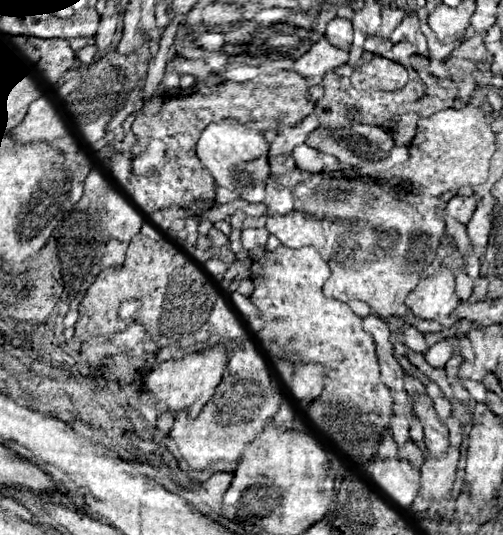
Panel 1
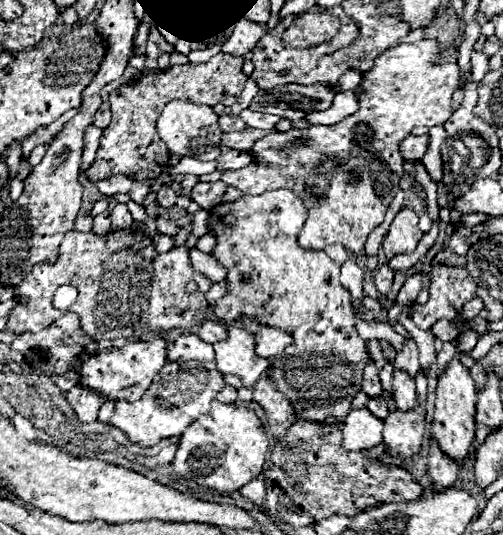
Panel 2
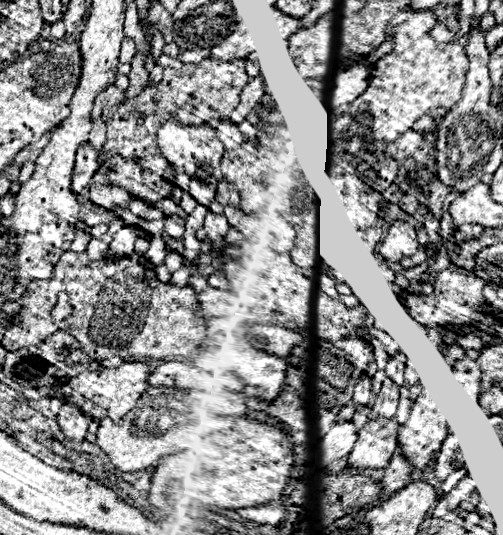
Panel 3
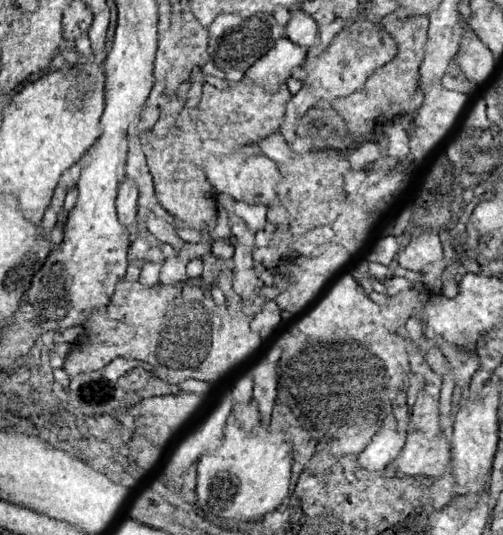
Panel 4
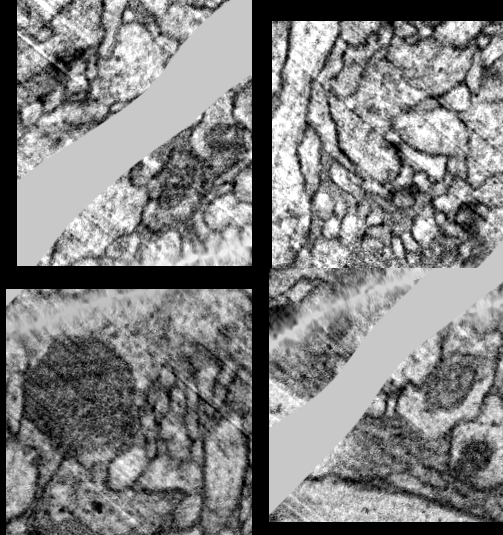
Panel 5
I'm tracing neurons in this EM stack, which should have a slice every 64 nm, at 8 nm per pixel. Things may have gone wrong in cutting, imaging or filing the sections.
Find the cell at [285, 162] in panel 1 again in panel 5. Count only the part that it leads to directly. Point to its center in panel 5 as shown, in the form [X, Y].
[456, 100]

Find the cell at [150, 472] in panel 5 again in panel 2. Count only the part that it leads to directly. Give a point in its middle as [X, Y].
[406, 427]

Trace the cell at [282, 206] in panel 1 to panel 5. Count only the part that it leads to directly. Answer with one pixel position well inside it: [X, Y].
[457, 167]

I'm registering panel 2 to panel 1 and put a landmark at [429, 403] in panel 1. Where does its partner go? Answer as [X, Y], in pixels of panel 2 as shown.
[397, 347]

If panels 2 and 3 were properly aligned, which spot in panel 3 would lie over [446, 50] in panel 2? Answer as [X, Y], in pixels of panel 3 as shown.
[456, 21]

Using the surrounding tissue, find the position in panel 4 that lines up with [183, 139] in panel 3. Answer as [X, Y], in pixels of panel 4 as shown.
[225, 159]

